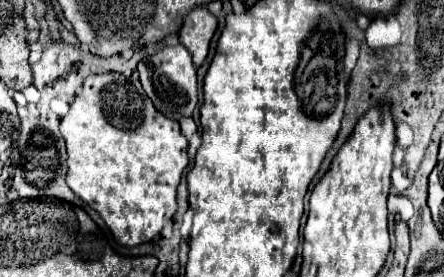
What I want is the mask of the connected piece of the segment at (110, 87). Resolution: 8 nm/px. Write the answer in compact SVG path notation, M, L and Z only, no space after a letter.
M92 74L84 80L84 88L72 102L70 112L62 118L60 132L66 140L66 182L72 192L100 214L122 246L132 248L154 240L176 214L176 188L188 166L188 140L180 132L180 124L154 108L138 78L132 82L130 78L116 78L112 74Z

